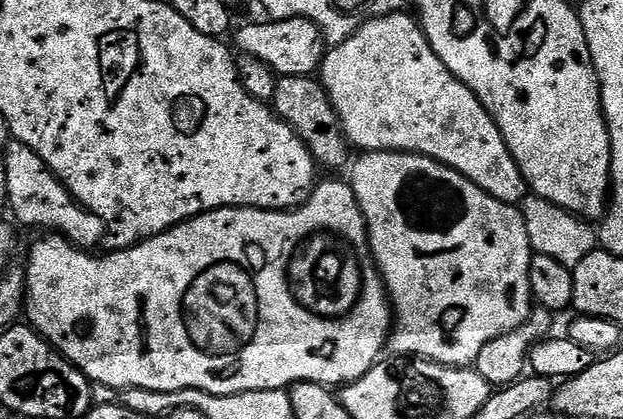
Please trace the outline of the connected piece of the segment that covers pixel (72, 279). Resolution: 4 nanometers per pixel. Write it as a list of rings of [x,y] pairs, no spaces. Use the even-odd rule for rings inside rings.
[[[325,177],[314,186],[308,199],[299,207],[288,211],[264,211],[254,207],[220,207],[218,211],[205,211],[202,215],[197,215],[194,219],[186,219],[178,227],[172,227],[170,231],[165,231],[162,235],[156,235],[150,239],[143,239],[139,243],[134,243],[131,247],[126,247],[120,251],[109,251],[102,259],[96,259],[96,254],[80,247],[74,247],[68,239],[62,239],[56,233],[46,234],[29,251],[29,272],[24,272],[23,282],[25,284],[25,298],[23,300],[23,311],[27,316],[28,326],[32,327],[37,334],[43,336],[52,347],[56,347],[59,354],[69,363],[74,363],[81,370],[90,383],[99,387],[110,387],[116,391],[130,391],[131,389],[147,389],[148,391],[162,391],[171,393],[172,391],[202,391],[208,395],[238,395],[248,391],[284,391],[293,386],[294,383],[324,383],[326,385],[344,385],[353,383],[359,377],[363,377],[382,358],[381,350],[386,350],[389,341],[389,332],[393,326],[393,313],[389,296],[385,293],[385,282],[381,279],[381,272],[377,270],[377,264],[373,262],[373,254],[369,252],[369,231],[365,228],[365,218],[359,209],[359,201],[355,197],[352,186],[345,183],[341,177]]]

